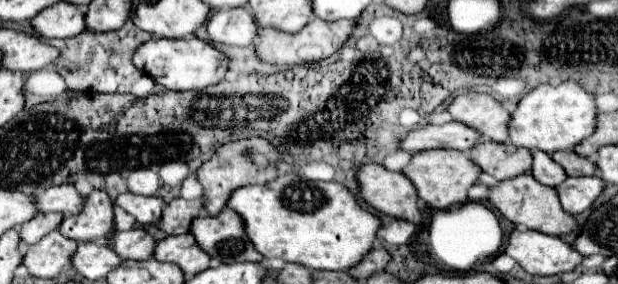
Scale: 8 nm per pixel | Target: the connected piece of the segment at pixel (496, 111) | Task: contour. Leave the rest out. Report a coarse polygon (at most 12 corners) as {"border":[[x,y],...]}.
{"border":[[488,93],[458,95],[448,111],[484,139],[508,143],[512,113]]}

